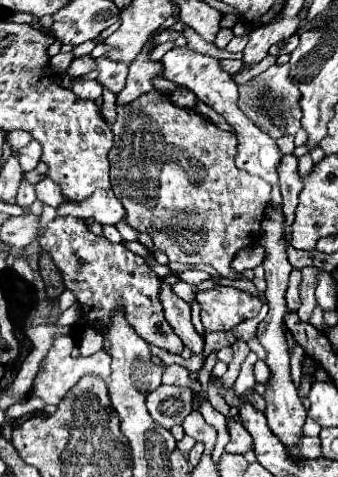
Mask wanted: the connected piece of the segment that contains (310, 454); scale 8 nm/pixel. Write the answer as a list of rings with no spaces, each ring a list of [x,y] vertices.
[[[302,436],[302,440],[298,442],[298,450],[304,458],[320,458],[320,438]]]

